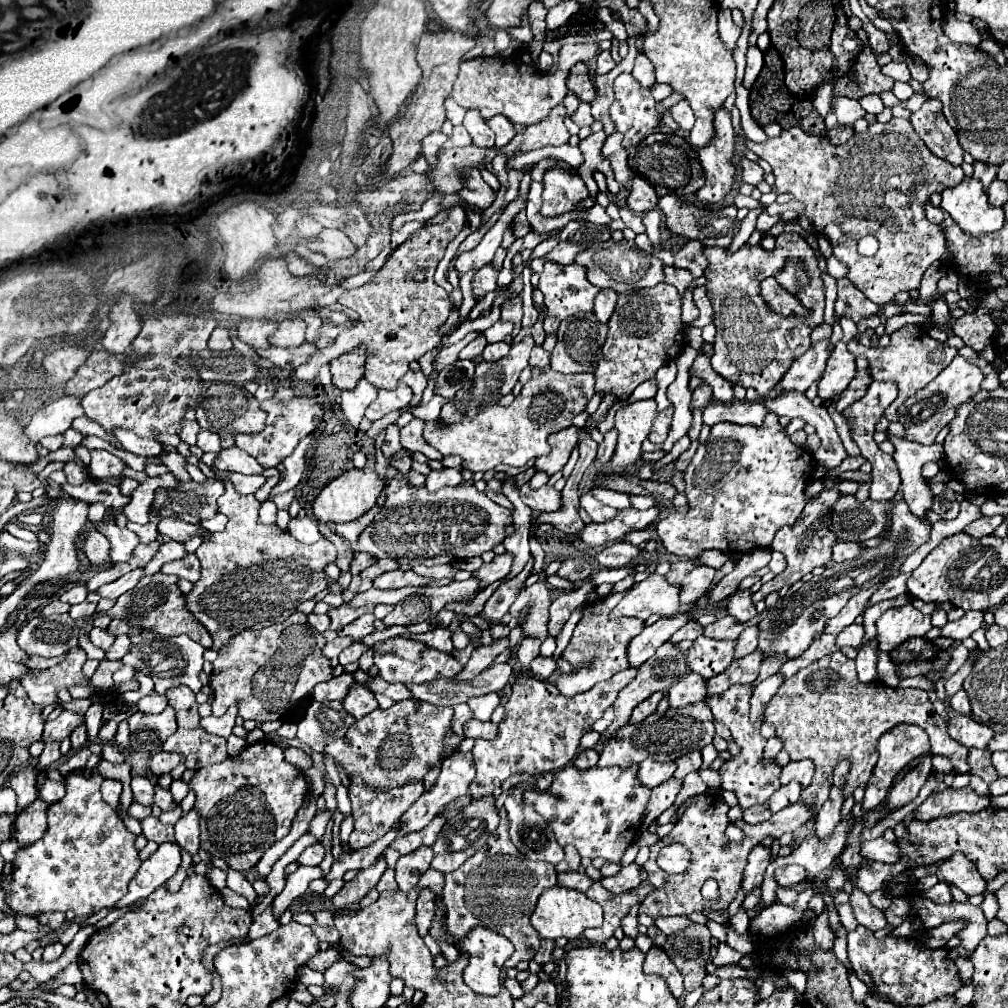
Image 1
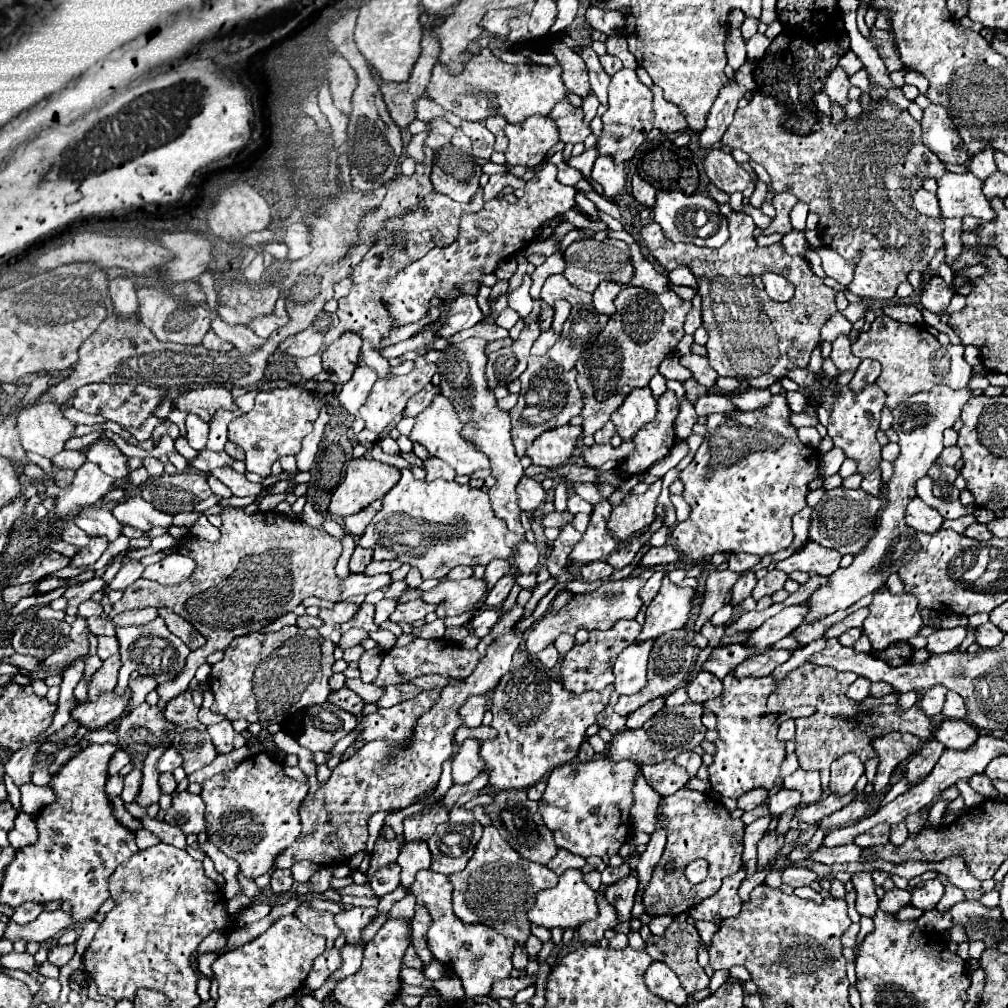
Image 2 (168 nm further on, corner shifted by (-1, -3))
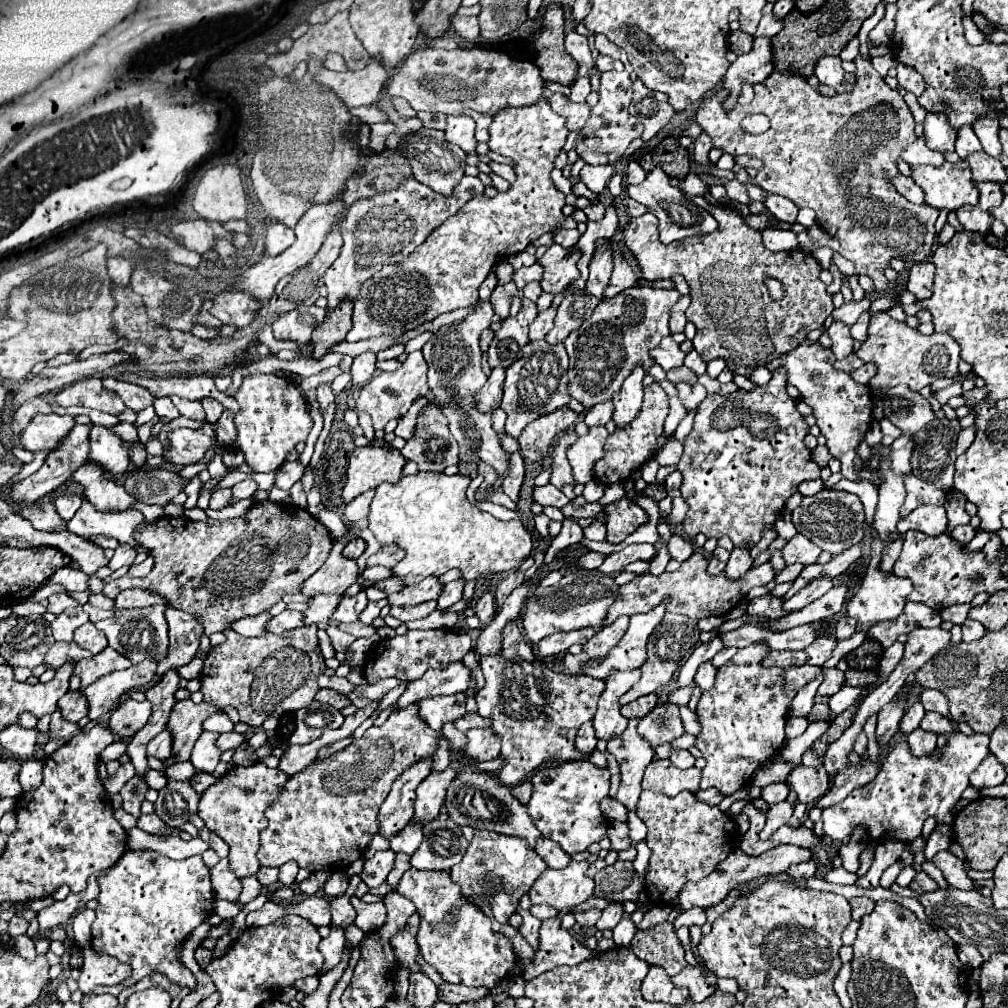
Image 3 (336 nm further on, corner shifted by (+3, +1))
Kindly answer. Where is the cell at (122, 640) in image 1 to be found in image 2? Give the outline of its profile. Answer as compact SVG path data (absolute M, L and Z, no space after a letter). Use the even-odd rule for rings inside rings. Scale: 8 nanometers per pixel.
M99 636L97 638L97 656L101 660L105 660L113 654L119 654L119 642L115 638L109 638L109 636Z

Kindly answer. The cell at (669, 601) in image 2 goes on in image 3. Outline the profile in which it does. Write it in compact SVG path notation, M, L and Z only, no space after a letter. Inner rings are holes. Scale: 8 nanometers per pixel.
M663 600L657 608L645 612L645 614L635 614L631 616L631 624L627 634L621 638L621 642L607 654L607 660L599 664L591 664L591 672L587 672L593 678L607 678L607 672L611 668L617 670L631 670L639 668L647 660L647 638L653 632L653 628L663 620L665 608L669 600Z

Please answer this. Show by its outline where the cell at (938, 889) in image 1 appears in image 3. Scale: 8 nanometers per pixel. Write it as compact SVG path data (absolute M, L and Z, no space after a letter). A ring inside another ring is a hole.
M919 872L919 874L913 878L913 882L909 884L909 888L915 890L917 894L929 894L929 892L939 890L937 882L935 882L933 878L929 878L925 872Z

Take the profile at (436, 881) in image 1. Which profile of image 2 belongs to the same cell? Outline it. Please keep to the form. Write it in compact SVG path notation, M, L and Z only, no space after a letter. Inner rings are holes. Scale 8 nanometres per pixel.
M431 870L417 872L415 882L411 884L409 892L415 896L417 904L423 904L431 918L433 924L427 932L427 946L431 954L447 968L447 960L451 962L453 972L463 984L465 996L471 1000L475 996L487 996L491 992L491 986L495 980L507 978L513 970L511 964L511 954L515 948L515 942L511 938L501 936L493 928L485 924L463 924L455 912L453 912L453 884L447 876L435 874Z

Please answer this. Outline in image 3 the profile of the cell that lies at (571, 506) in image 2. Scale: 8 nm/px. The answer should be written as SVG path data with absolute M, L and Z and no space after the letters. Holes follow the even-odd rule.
M553 484L533 488L533 500L539 502L541 506L555 506L555 508L563 508L569 502L569 498L559 488L555 488Z

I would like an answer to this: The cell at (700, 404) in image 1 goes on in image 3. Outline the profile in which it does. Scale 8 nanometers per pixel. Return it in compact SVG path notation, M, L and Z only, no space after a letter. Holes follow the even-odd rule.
M675 368L675 370L669 370L667 372L667 380L673 382L673 384L679 384L679 382L687 382L687 384L693 384L697 380L697 376L689 370L689 368Z

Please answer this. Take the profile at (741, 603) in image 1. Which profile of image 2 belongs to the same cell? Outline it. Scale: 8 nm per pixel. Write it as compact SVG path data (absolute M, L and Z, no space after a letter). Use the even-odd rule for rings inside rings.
M749 570L741 572L739 580L733 586L733 602L741 602L743 598L751 596L751 590L755 588L755 584L757 584L757 580L755 580L753 572L749 572Z

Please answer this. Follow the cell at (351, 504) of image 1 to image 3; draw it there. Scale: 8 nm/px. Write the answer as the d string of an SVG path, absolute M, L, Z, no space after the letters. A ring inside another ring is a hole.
M365 446L349 452L347 482L341 498L345 504L353 502L359 494L377 488L383 482L395 482L401 478L405 458L395 448Z

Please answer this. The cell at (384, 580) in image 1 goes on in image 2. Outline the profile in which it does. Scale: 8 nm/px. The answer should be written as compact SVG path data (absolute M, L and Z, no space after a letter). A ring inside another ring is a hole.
M349 572L349 576L345 580L341 580L339 600L347 600L353 594L369 594L373 590L379 590L381 586L387 586L387 584L391 584L389 574L367 576L367 574L353 574L353 572Z

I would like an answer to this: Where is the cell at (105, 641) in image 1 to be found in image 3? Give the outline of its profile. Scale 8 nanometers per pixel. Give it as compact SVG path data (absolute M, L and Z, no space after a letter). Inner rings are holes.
M85 604L85 606L83 606L83 610L89 614L89 620L91 620L91 622L99 622L99 620L105 620L105 618L115 616L115 612L113 612L113 610L101 610L101 608L93 608L91 604Z

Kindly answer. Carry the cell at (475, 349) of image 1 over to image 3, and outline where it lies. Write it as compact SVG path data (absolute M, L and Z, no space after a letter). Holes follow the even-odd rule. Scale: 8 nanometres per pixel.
M421 397L417 399L409 408L409 412L405 416L399 418L399 424L395 428L395 434L409 440L415 432L415 420L417 420L417 414L419 411L429 402L427 397Z

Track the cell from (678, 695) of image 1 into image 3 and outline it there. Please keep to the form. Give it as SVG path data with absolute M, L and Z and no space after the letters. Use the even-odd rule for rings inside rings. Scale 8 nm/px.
M705 662L699 666L697 674L695 674L695 686L699 686L701 690L711 690L713 688L713 680L715 680L717 670L713 668L711 662Z

